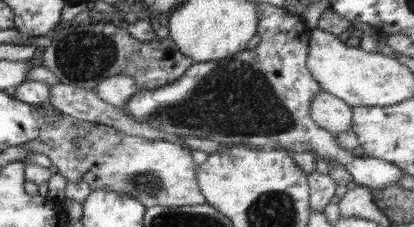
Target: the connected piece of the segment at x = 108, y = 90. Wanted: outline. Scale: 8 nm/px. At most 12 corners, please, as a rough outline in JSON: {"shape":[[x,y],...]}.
{"shape":[[110,76],[96,85],[106,104],[124,107],[138,91],[132,76]]}

